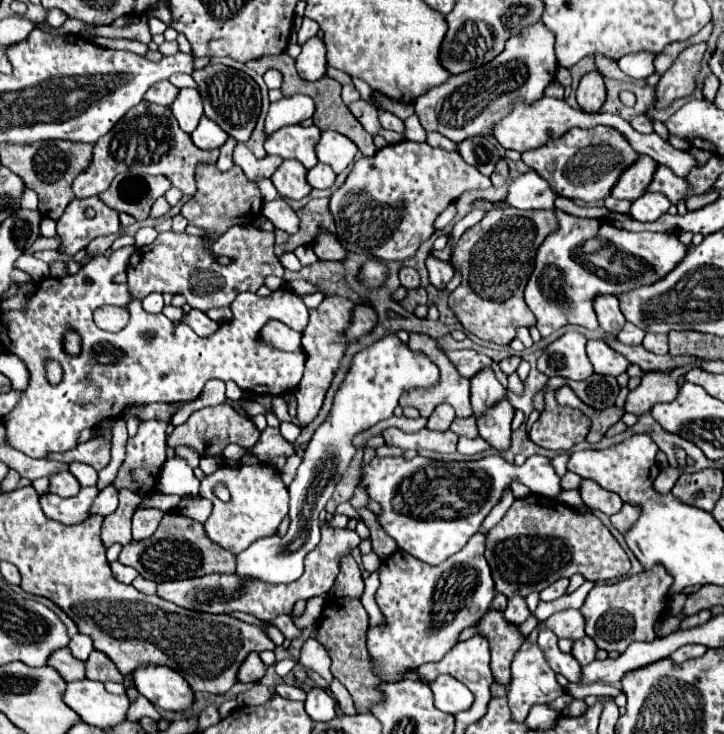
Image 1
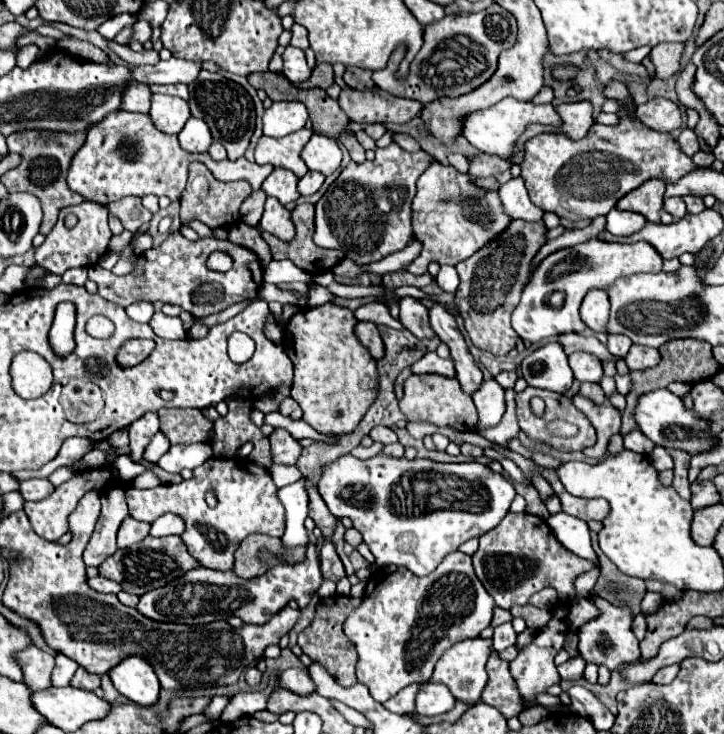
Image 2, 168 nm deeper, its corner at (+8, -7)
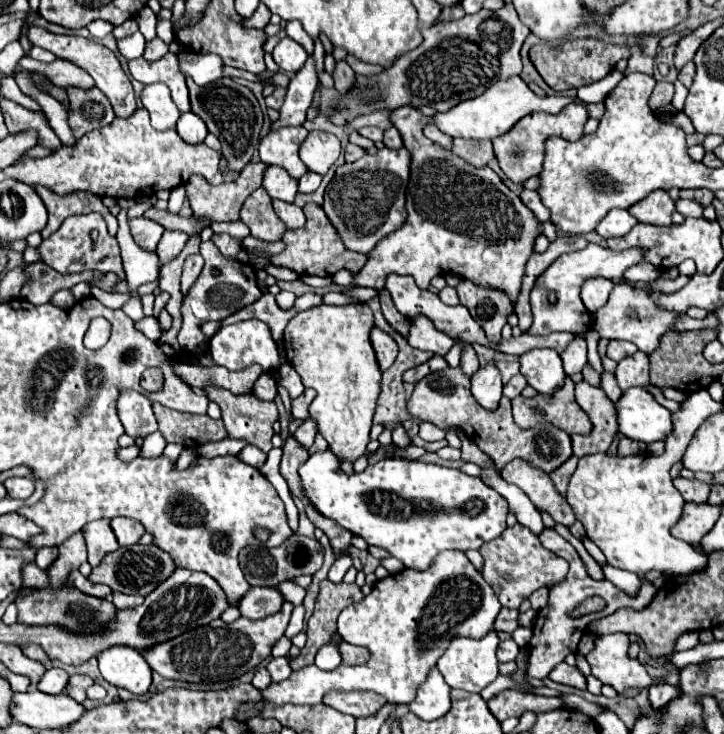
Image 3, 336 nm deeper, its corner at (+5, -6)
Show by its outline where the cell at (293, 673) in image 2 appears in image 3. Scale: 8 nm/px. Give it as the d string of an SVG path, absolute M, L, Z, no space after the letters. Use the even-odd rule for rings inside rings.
M442 551L436 555L432 565L424 571L416 569L404 569L402 573L390 575L382 581L378 581L370 595L366 595L362 601L346 607L340 613L338 625L340 625L340 637L346 643L362 645L370 651L370 659L364 665L340 665L334 671L322 671L316 665L308 665L300 671L294 671L286 681L272 683L268 691L262 691L264 697L272 705L306 705L306 703L322 703L324 693L330 689L336 691L376 691L378 695L384 695L390 703L410 703L418 691L418 687L424 683L428 671L436 665L436 661L442 657L442 653L448 649L450 641L454 637L484 637L500 611L500 601L496 599L492 587L484 581L480 571L472 567L466 553L462 551Z

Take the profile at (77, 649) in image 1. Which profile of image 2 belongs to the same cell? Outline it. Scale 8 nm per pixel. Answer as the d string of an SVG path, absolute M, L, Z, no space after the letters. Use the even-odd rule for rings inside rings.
M57 654L55 656L55 670L53 670L53 686L67 686L77 670L77 662L63 656L63 654Z

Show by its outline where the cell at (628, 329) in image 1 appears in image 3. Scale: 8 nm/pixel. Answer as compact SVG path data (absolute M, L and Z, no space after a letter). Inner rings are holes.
M610 341L606 355L608 355L610 359L614 359L614 361L622 361L624 357L634 355L636 351L638 351L638 347L632 345L632 343L628 343L628 341Z

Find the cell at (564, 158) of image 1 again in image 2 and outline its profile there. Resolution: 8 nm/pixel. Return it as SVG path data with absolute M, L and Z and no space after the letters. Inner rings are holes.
M621 116L617 126L595 122L581 140L571 140L563 134L539 134L527 140L521 176L533 204L545 212L555 212L569 220L593 220L599 214L607 214L621 196L641 186L645 180L679 180L693 168L697 166L681 152L679 144L669 134L655 132L639 120Z

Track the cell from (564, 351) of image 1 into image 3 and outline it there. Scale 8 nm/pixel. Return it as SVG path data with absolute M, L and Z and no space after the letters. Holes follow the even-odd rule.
M532 349L520 355L520 373L542 395L552 395L564 385L562 359L554 349Z

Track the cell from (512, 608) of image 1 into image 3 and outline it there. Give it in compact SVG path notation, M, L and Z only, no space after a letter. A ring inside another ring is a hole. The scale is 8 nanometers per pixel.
M508 639L508 641L500 641L496 657L498 657L498 661L500 661L500 663L516 661L516 657L518 657L518 651L520 651L520 649L518 649L518 645L516 645L516 641L514 641L514 639Z

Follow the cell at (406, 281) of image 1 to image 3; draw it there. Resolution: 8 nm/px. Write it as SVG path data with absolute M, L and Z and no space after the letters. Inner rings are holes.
M420 317L420 319L416 319L416 323L412 323L412 327L410 327L408 343L410 343L414 349L430 351L430 353L434 353L434 355L444 357L444 355L452 349L454 339L450 339L448 335L436 331L436 329L432 327L432 323L428 323L428 319Z

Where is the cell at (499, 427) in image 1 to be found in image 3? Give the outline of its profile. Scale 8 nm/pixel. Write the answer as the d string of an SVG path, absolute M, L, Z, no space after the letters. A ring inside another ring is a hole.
M494 363L480 367L472 375L472 395L488 411L494 411L498 407L498 401L502 397L502 381L500 371Z

